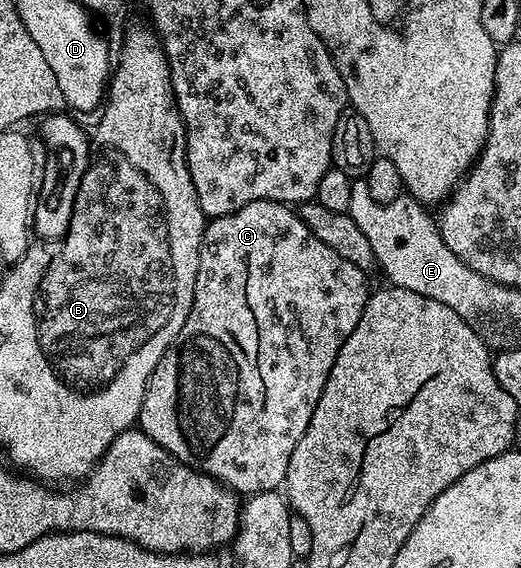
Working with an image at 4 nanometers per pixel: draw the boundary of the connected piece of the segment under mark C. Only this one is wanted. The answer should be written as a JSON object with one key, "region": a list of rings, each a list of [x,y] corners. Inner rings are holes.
{"region":[[[258,200],[249,202],[249,206],[241,206],[241,210],[233,214],[214,217],[203,229],[193,306],[185,318],[185,326],[181,326],[177,338],[173,338],[169,350],[165,350],[161,362],[157,362],[157,370],[153,370],[149,378],[145,398],[141,402],[138,427],[149,438],[153,438],[157,446],[165,449],[172,461],[212,476],[236,494],[276,491],[287,479],[289,458],[297,442],[301,442],[301,434],[305,434],[309,418],[313,418],[313,410],[317,410],[329,370],[333,370],[333,362],[337,362],[337,354],[345,338],[353,334],[353,326],[357,326],[361,318],[361,310],[369,295],[367,279],[361,269],[353,266],[353,262],[345,262],[337,250],[329,250],[329,246],[325,246],[325,242],[321,242],[321,238],[317,238],[317,234],[313,234],[305,222],[301,222],[294,207],[279,204],[275,200]]]}

